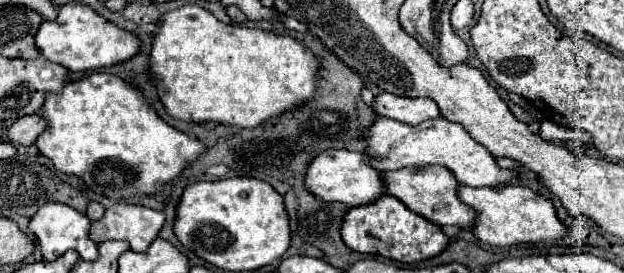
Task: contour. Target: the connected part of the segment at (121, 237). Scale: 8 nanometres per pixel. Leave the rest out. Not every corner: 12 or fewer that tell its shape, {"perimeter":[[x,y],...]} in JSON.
{"perimeter":[[116,203],[90,239],[128,241],[142,253],[166,223],[162,211]]}

